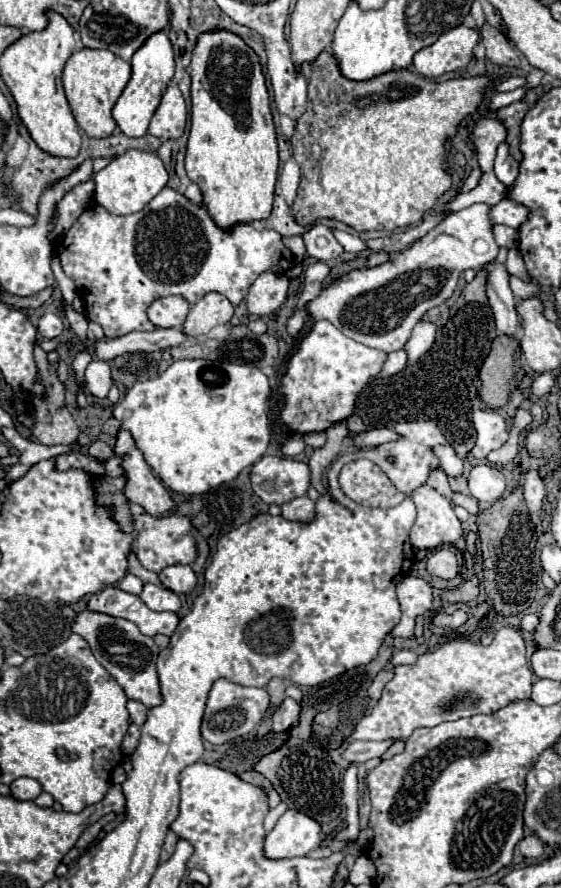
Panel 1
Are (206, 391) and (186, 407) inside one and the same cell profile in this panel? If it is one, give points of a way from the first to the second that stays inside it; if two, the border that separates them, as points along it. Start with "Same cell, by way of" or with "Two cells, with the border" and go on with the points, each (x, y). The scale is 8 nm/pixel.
Same cell, by way of (197, 404)

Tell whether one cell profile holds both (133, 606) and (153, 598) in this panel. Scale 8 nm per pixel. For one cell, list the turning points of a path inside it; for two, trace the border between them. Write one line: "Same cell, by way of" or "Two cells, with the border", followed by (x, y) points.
Two cells, with the border (139, 596), (144, 601), (144, 604), (146, 604), (146, 606), (150, 608), (150, 610), (156, 612), (168, 611), (176, 613)

